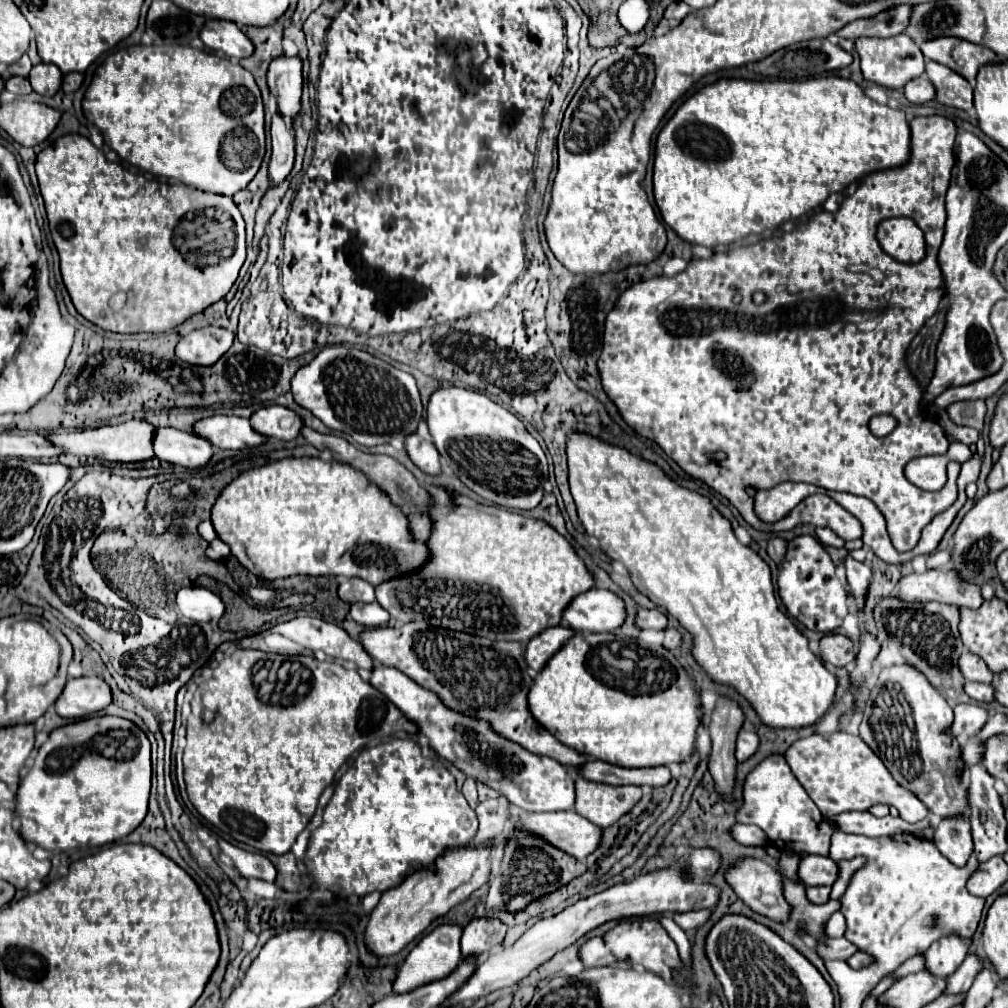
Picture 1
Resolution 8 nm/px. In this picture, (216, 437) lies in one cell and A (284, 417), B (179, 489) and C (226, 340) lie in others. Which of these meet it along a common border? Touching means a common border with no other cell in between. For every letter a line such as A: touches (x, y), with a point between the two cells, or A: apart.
A: touches (255, 430)
B: apart
C: apart

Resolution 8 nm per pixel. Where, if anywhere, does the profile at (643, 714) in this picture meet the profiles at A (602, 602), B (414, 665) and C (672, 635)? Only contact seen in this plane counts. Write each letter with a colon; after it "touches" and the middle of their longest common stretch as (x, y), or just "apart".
A: touches (602, 632)
B: touches (547, 728)
C: touches (668, 647)

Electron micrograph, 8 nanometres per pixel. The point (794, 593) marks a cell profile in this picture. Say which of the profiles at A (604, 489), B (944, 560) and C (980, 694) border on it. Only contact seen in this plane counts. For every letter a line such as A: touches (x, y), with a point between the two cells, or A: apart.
A: touches (789, 615)
B: apart
C: apart

